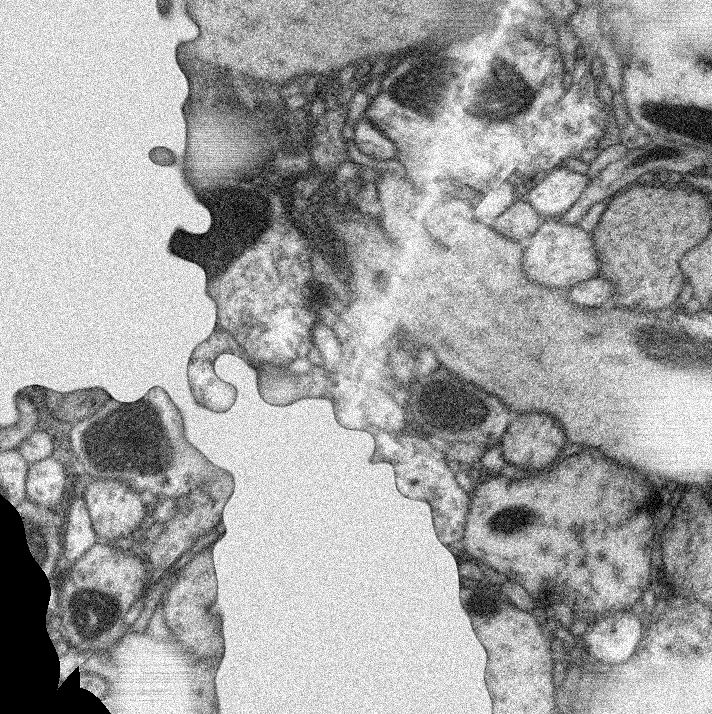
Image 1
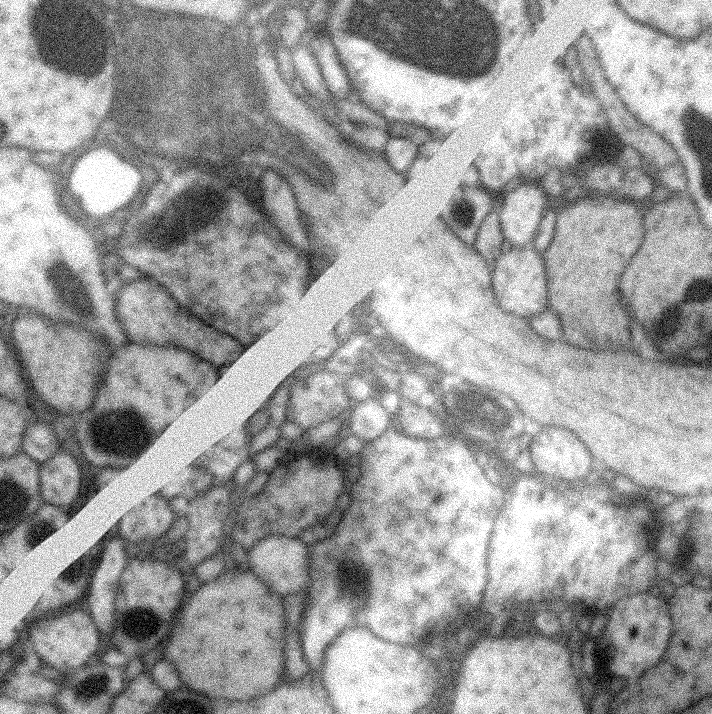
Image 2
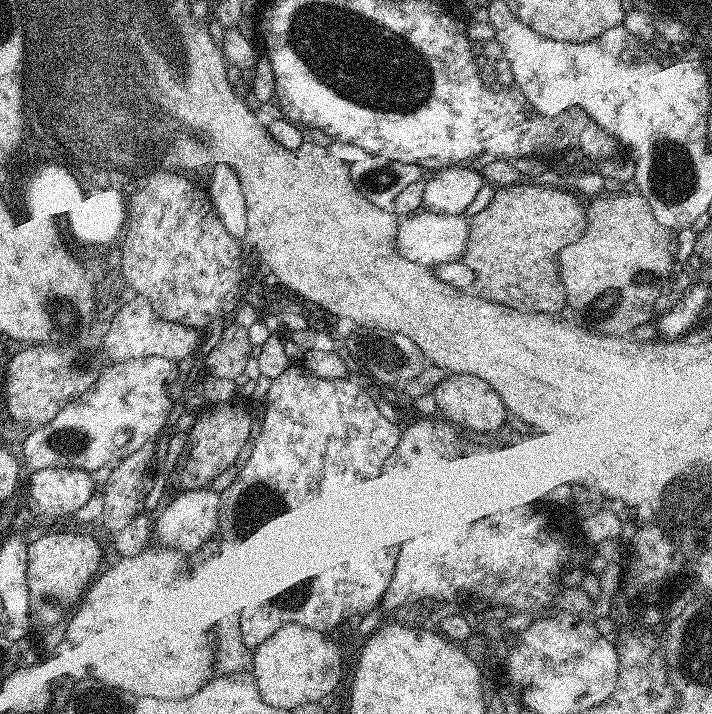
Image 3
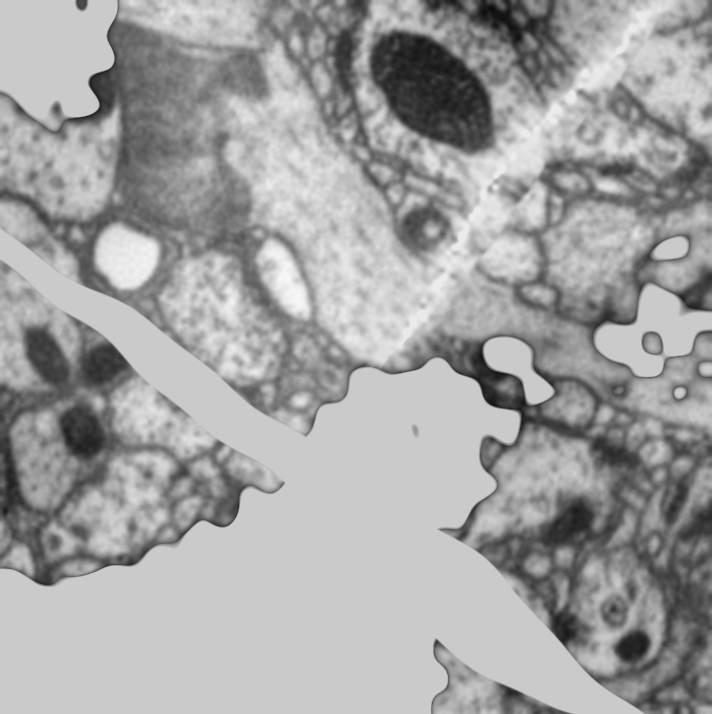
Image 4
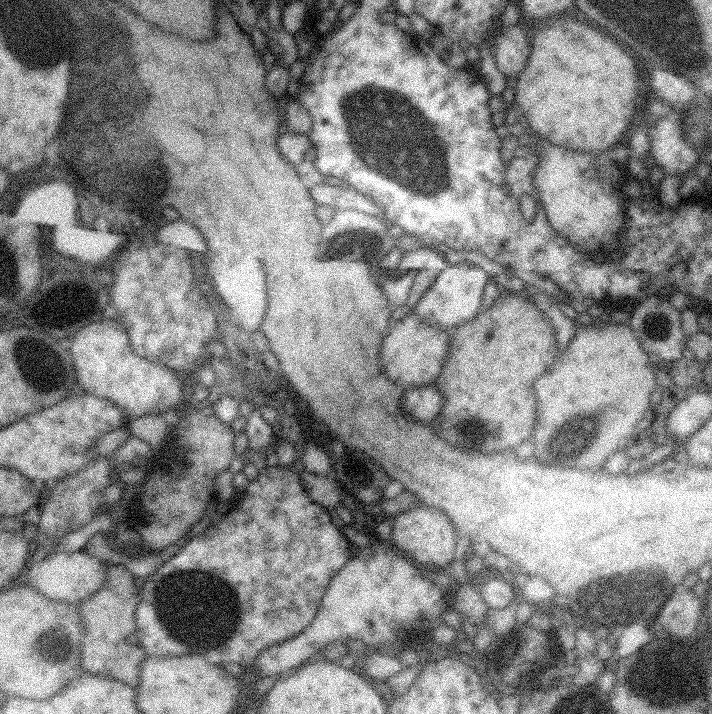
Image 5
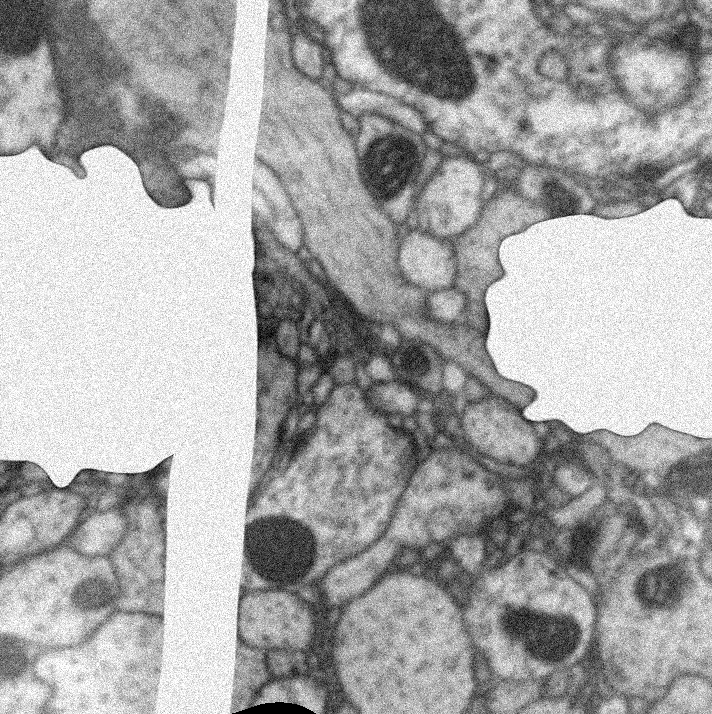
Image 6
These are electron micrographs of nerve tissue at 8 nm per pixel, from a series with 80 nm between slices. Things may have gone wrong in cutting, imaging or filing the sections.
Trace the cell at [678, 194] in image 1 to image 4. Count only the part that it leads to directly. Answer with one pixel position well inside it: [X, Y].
[591, 258]

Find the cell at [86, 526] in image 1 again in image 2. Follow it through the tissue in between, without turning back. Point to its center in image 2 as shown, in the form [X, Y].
[103, 591]

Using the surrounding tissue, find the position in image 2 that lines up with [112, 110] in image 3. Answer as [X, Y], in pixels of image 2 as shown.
[185, 125]

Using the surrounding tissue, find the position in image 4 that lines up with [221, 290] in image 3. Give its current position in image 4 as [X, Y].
[269, 360]

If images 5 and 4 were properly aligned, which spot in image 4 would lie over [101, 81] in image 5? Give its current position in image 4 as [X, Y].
[158, 118]

